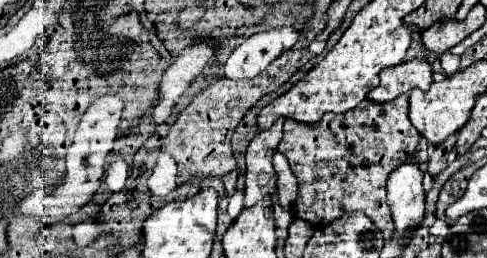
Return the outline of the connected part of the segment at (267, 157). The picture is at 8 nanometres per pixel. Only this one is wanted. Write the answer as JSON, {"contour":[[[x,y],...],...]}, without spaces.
{"contour":[[[277,118],[275,124],[269,130],[257,132],[257,136],[249,142],[245,158],[247,158],[247,172],[245,172],[245,206],[253,206],[255,202],[261,202],[265,194],[271,196],[273,208],[275,208],[275,220],[277,228],[285,228],[291,224],[293,216],[291,212],[281,210],[277,202],[277,190],[275,190],[275,170],[271,164],[273,154],[277,152],[277,146],[281,142],[283,134],[283,118]]]}

